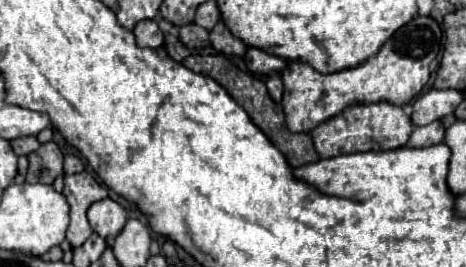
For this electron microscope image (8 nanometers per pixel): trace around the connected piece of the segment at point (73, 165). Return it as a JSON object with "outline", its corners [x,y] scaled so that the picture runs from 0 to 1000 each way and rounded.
{"outline":[[[142,581],[137,648],[172,648],[172,640],[180,640],[180,610],[163,581]]]}

